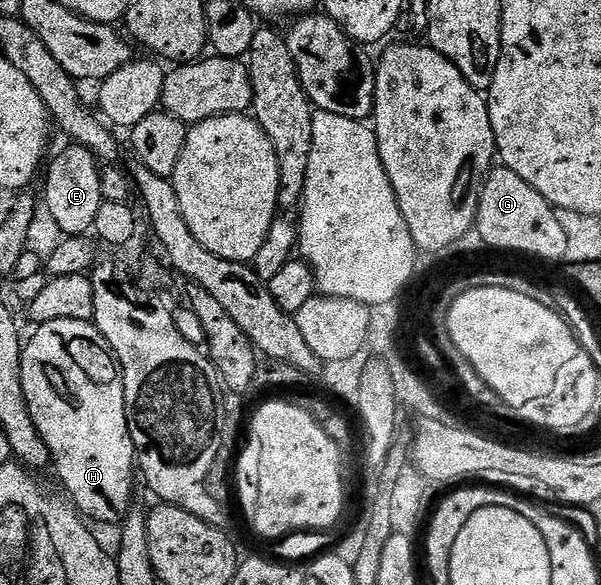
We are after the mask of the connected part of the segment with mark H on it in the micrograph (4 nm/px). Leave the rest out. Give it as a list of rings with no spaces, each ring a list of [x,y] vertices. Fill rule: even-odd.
[[[47,321],[36,328],[37,332],[33,336],[28,336],[21,353],[21,380],[23,381],[23,393],[27,397],[27,409],[31,413],[31,421],[35,421],[35,429],[39,429],[39,437],[49,450],[52,470],[57,470],[57,475],[61,478],[63,486],[69,490],[68,498],[72,506],[86,520],[94,519],[97,523],[114,523],[120,524],[129,512],[129,508],[134,506],[133,499],[133,475],[135,479],[135,452],[133,442],[129,436],[129,426],[127,425],[127,413],[125,412],[125,390],[121,373],[117,365],[117,360],[113,357],[113,352],[109,349],[109,343],[101,336],[99,329],[90,321]]]

